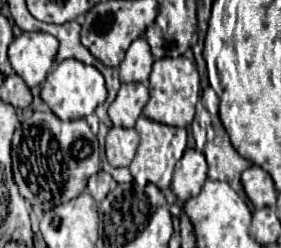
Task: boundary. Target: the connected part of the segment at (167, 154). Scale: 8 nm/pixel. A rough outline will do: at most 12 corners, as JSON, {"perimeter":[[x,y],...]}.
{"perimeter":[[143,115],[129,166],[142,188],[171,185],[187,147],[187,131]]}

